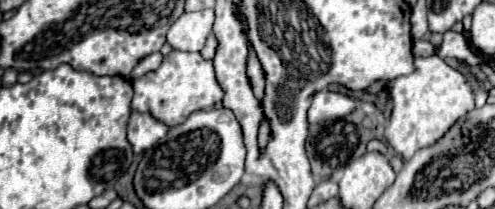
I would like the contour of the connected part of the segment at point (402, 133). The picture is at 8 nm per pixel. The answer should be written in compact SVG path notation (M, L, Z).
M438 53L430 57L416 57L416 71L412 75L396 77L390 83L392 117L386 127L388 145L410 159L418 149L434 145L464 113L474 109L474 93L470 79L456 67L448 65Z

